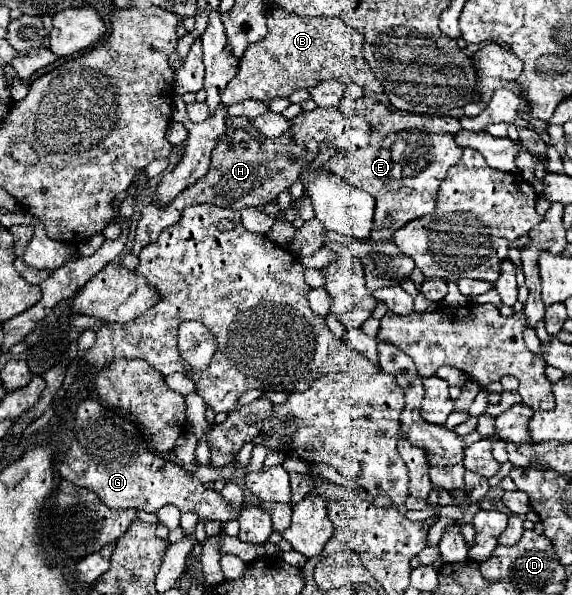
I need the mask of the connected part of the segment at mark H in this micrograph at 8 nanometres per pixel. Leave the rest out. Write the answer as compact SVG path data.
M315 108L313 112L301 112L291 120L289 132L279 138L265 138L257 142L247 132L231 132L223 142L219 142L211 156L211 168L207 174L197 180L193 186L185 188L169 208L159 208L157 204L149 202L135 228L133 240L133 254L139 256L141 248L155 242L161 230L173 226L181 216L181 208L191 204L213 204L231 210L243 210L249 206L265 206L277 198L277 194L289 188L301 174L305 162L315 160L317 146L321 142L329 142L339 150L357 150L369 144L371 128L361 116L343 116L337 108Z

